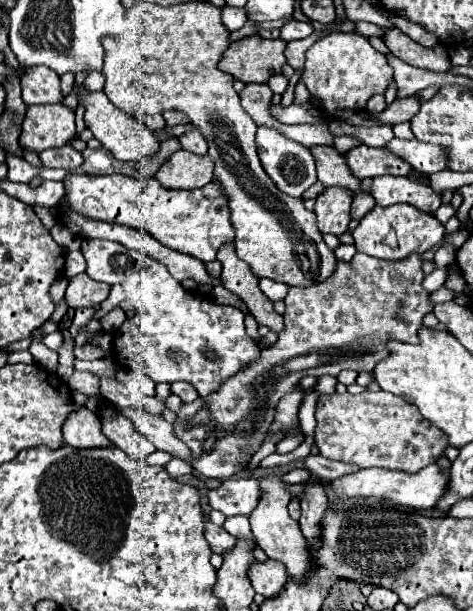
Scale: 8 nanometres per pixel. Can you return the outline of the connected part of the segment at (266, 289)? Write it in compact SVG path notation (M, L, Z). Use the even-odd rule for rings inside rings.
M261 279L259 281L259 287L263 291L263 295L269 299L269 301L283 301L289 287L285 283L277 283L277 281L271 281L271 279Z

